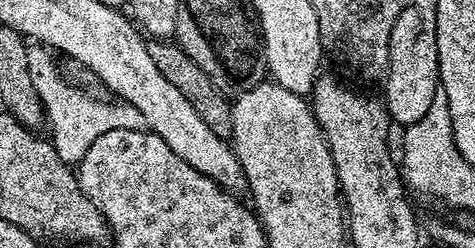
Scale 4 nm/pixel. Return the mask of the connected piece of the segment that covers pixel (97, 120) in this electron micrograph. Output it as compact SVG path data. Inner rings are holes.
M43 50L39 60L37 56L37 59L32 63L31 77L33 78L33 86L37 90L39 100L43 104L46 127L48 129L51 127L49 139L51 145L55 148L55 153L66 164L75 166L85 158L89 146L93 146L93 142L101 133L108 132L114 128L134 128L137 120L126 107L119 106L116 112L111 112L110 106L105 101L90 100L81 89L74 88L71 84L66 84L59 77L58 70L50 64L50 55L52 56L50 51Z

